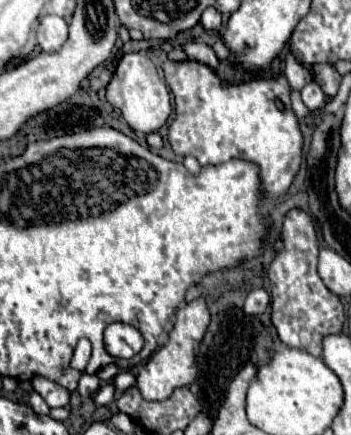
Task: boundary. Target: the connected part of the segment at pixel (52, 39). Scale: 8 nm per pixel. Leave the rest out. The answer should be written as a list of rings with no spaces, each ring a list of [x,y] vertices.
[[[46,16],[36,32],[38,44],[44,52],[56,52],[68,38],[68,24],[60,16]]]

